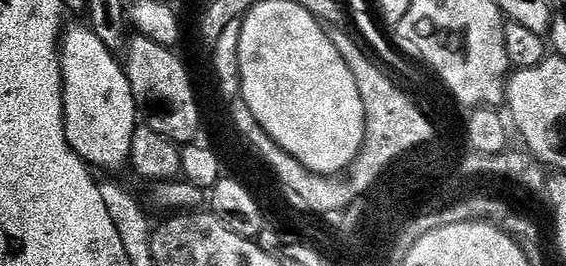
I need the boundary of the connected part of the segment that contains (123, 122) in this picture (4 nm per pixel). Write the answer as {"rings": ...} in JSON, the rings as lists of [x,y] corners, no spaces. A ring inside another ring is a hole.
{"rings":[[[88,24],[64,30],[61,39],[61,94],[65,108],[65,138],[86,165],[97,169],[121,169],[130,164],[133,136],[139,128],[137,100],[131,91],[122,62],[103,45]]]}

